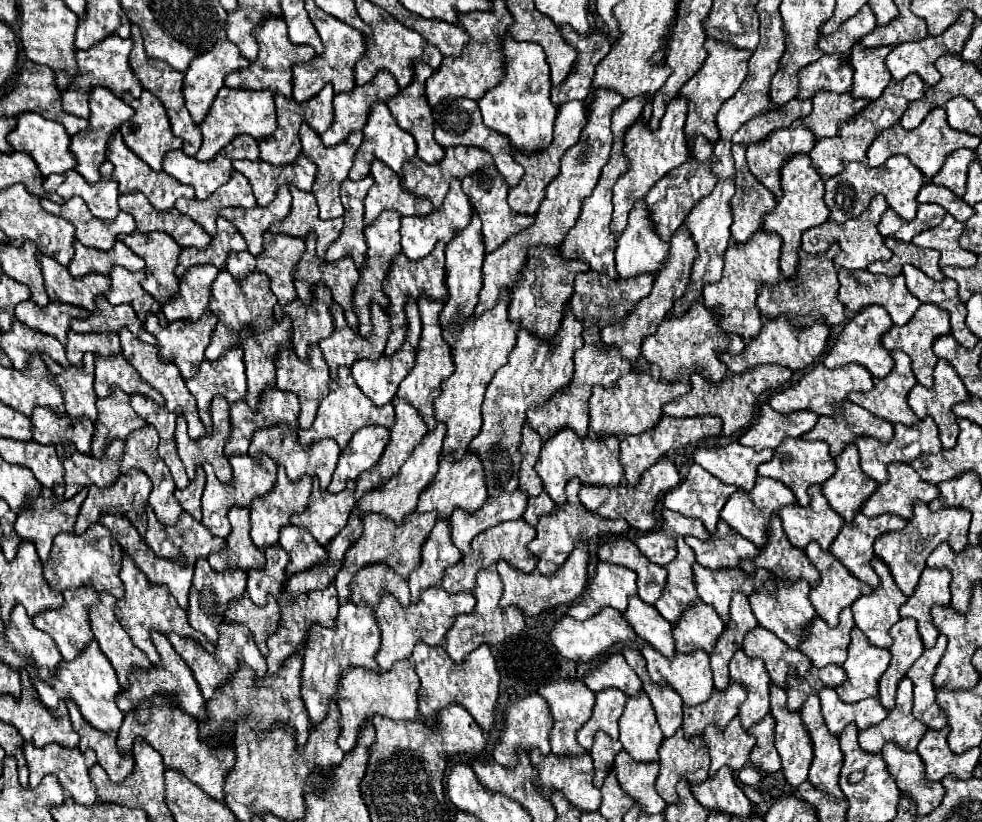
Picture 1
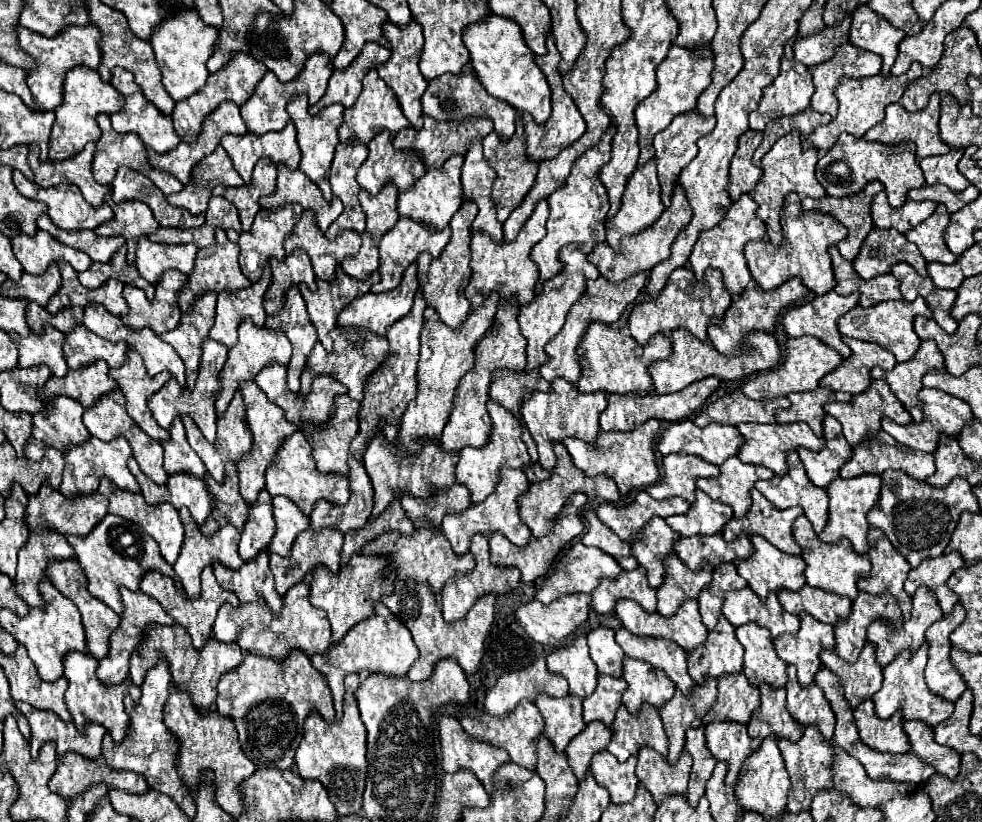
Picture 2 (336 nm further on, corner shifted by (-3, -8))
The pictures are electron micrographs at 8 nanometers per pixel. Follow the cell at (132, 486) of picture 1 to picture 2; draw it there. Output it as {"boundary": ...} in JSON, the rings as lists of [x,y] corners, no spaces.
{"boundary":[[[91,436],[87,442],[83,442],[83,446],[79,444],[69,444],[63,452],[65,458],[65,470],[63,470],[63,482],[59,486],[61,494],[65,496],[73,496],[73,494],[85,494],[85,492],[95,492],[99,486],[99,478],[107,476],[111,478],[119,488],[125,490],[133,490],[139,492],[137,480],[133,478],[133,474],[129,472],[127,460],[131,456],[131,446],[125,438],[113,438],[109,442],[103,442],[95,436]]]}

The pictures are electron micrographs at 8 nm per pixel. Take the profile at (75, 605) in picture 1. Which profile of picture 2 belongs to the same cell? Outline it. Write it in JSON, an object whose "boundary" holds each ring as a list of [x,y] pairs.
{"boundary":[[[55,528],[31,532],[25,546],[19,550],[19,566],[15,576],[17,594],[29,606],[41,606],[41,594],[37,586],[45,576],[43,570],[51,558],[73,558],[73,548]]]}

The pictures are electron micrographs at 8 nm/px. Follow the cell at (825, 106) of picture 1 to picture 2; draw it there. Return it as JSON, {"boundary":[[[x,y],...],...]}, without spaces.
{"boundary":[[[851,42],[835,48],[835,56],[827,62],[815,64],[809,68],[813,74],[815,94],[811,98],[811,108],[817,112],[827,112],[831,116],[837,114],[837,98],[835,88],[839,78],[859,78],[873,76],[881,70],[881,56],[869,50],[857,48]]]}

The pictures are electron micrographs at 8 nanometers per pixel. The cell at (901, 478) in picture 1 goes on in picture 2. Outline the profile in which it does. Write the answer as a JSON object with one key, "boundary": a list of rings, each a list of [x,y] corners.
{"boundary":[[[879,430],[867,438],[863,438],[857,446],[853,446],[853,456],[841,466],[839,476],[853,478],[857,474],[883,474],[889,468],[905,470],[909,476],[913,476],[917,480],[925,480],[929,474],[933,474],[935,464],[933,464],[933,454],[925,454],[921,450],[911,450],[903,444],[897,444],[897,440],[891,434]]]}

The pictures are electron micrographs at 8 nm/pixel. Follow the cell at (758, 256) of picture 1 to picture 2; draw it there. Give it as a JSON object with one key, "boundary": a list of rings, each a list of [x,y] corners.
{"boundary":[[[741,194],[739,200],[731,202],[731,206],[727,208],[719,226],[713,226],[715,230],[699,232],[699,238],[697,238],[691,258],[689,258],[689,264],[691,264],[693,272],[697,274],[697,278],[703,278],[703,274],[709,266],[717,268],[723,272],[723,282],[725,282],[727,290],[731,292],[731,296],[741,294],[741,290],[751,282],[751,272],[747,268],[747,262],[743,256],[743,246],[745,246],[745,242],[763,238],[763,234],[765,234],[765,224],[757,218],[755,212],[757,212],[757,202],[751,198],[751,194]]]}

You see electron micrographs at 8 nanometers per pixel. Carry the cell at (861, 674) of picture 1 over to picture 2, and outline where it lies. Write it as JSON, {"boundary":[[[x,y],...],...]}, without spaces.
{"boundary":[[[859,592],[853,600],[851,614],[835,624],[835,648],[845,662],[857,660],[867,640],[867,626],[877,618],[889,618],[889,622],[897,628],[901,624],[901,608],[897,600],[887,592]]]}

